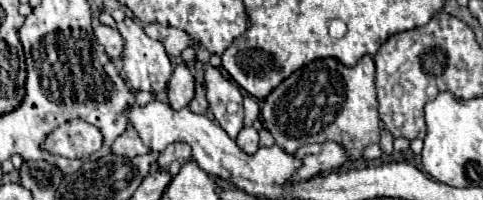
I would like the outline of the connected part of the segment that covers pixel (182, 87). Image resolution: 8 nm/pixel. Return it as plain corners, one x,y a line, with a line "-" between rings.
185,64
175,66
173,76
169,80
169,86
167,86
169,106
173,110
187,108
189,102
193,100
193,92
195,92
195,86
193,86
193,76
191,76
189,68

